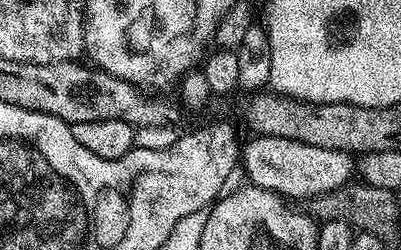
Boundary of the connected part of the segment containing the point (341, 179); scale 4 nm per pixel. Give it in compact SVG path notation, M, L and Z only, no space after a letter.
M256 136L242 148L242 172L249 176L251 183L267 192L275 192L281 198L311 201L313 196L321 196L330 190L338 190L353 179L353 157L347 152L333 148L310 146L290 138Z

